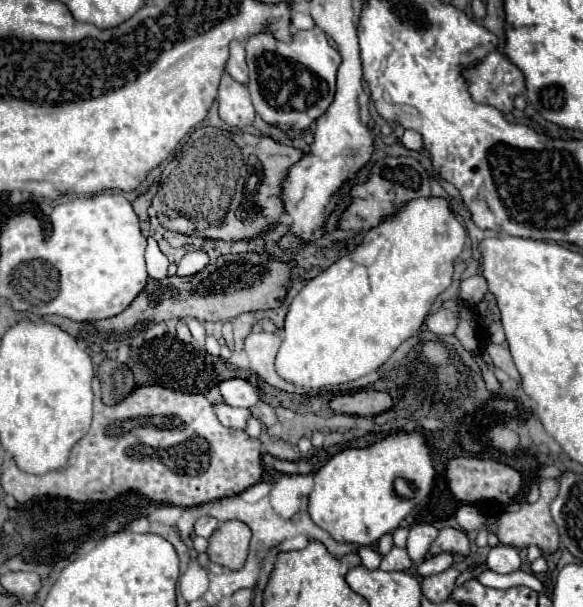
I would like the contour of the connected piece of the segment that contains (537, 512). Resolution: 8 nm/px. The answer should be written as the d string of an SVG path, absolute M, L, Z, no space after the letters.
M547 478L547 480L541 482L541 496L539 496L539 500L535 504L529 504L527 500L521 500L517 512L501 514L499 530L497 530L499 542L501 544L509 544L509 546L529 546L529 544L535 544L535 546L539 546L547 554L555 552L559 548L559 534L557 534L557 524L551 518L549 504L557 496L557 492L559 492L559 482L555 478Z

